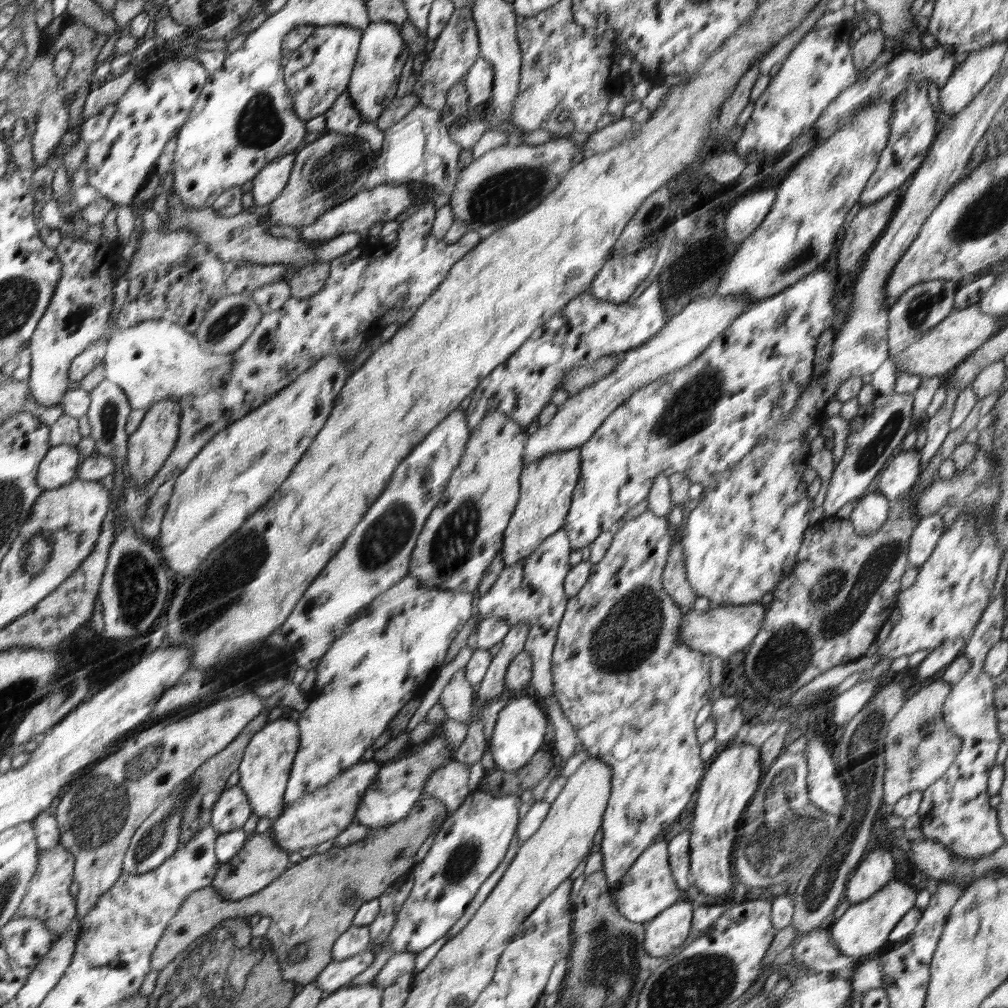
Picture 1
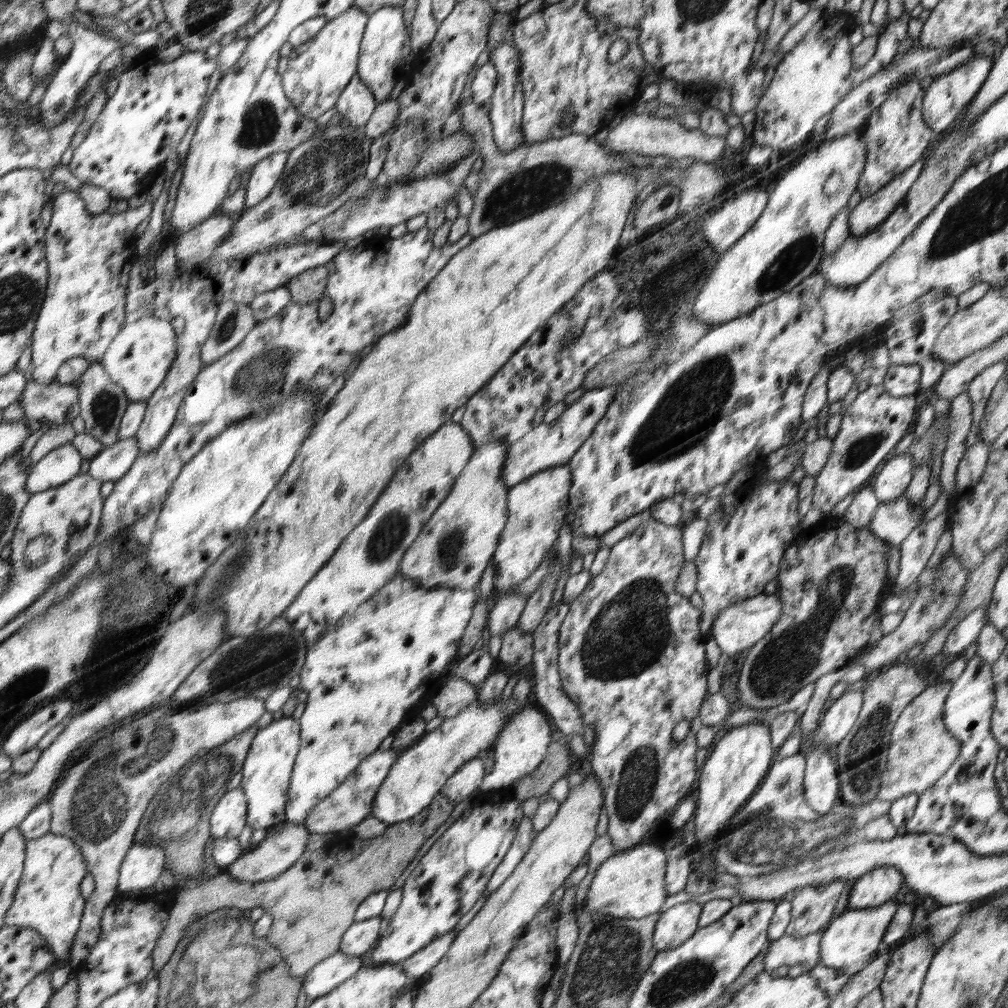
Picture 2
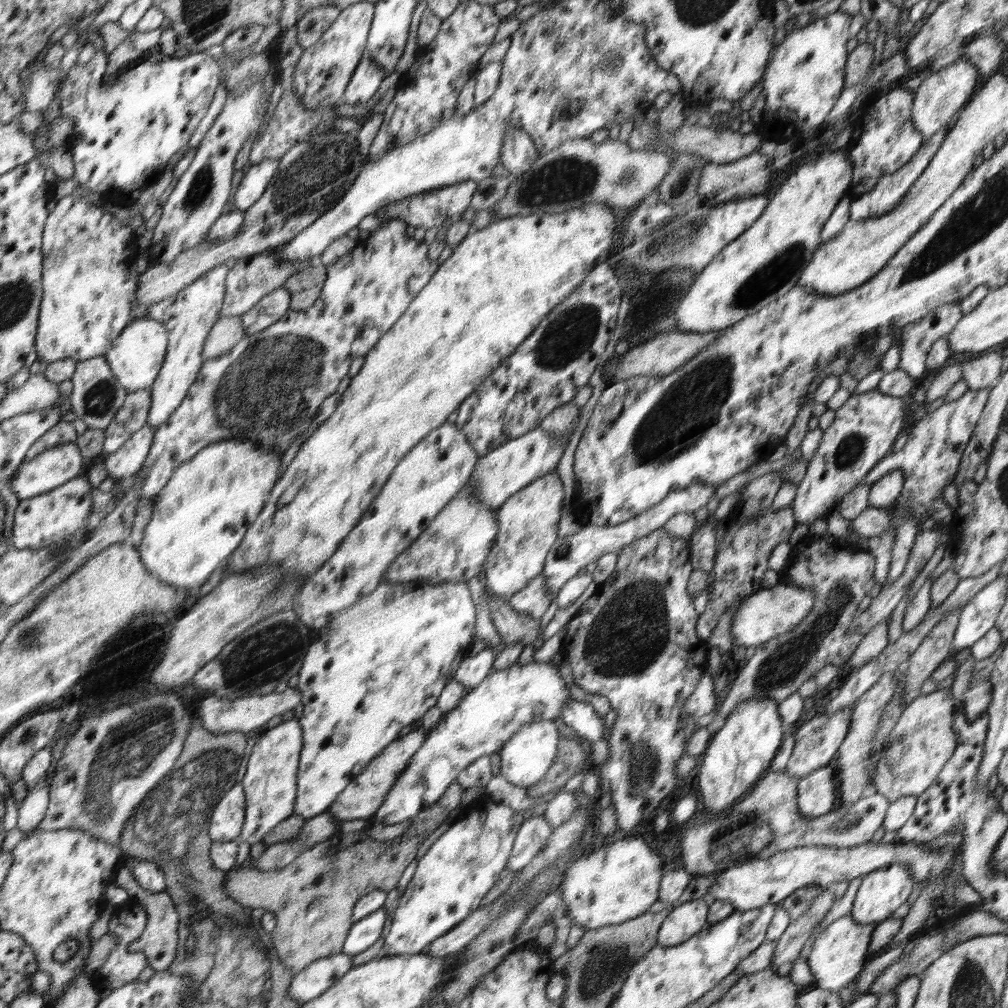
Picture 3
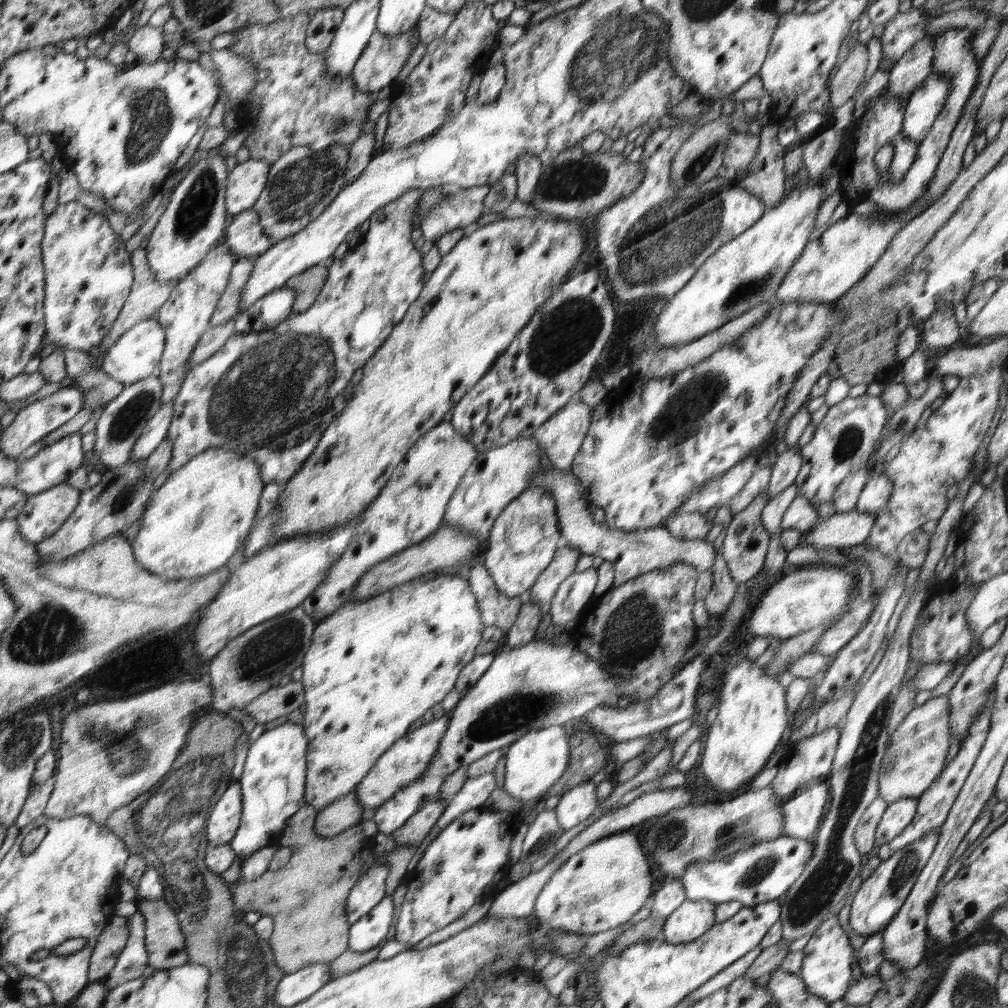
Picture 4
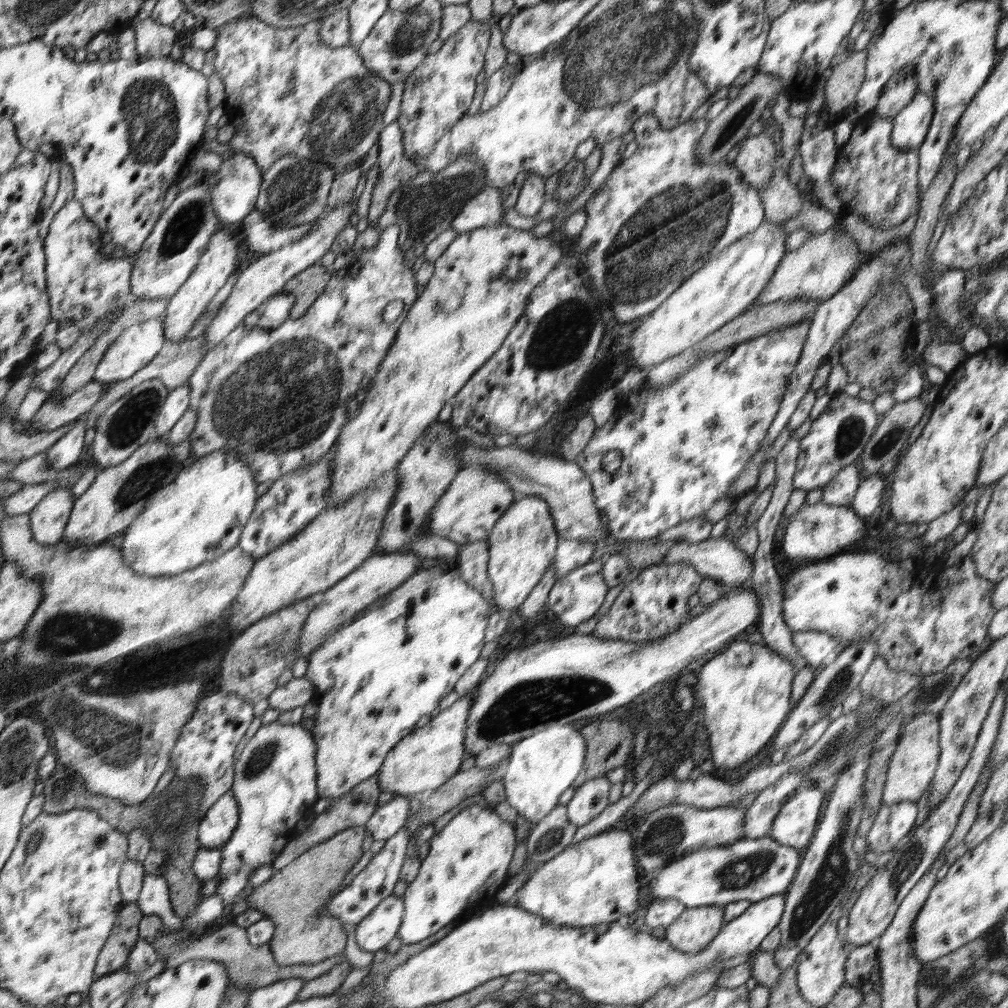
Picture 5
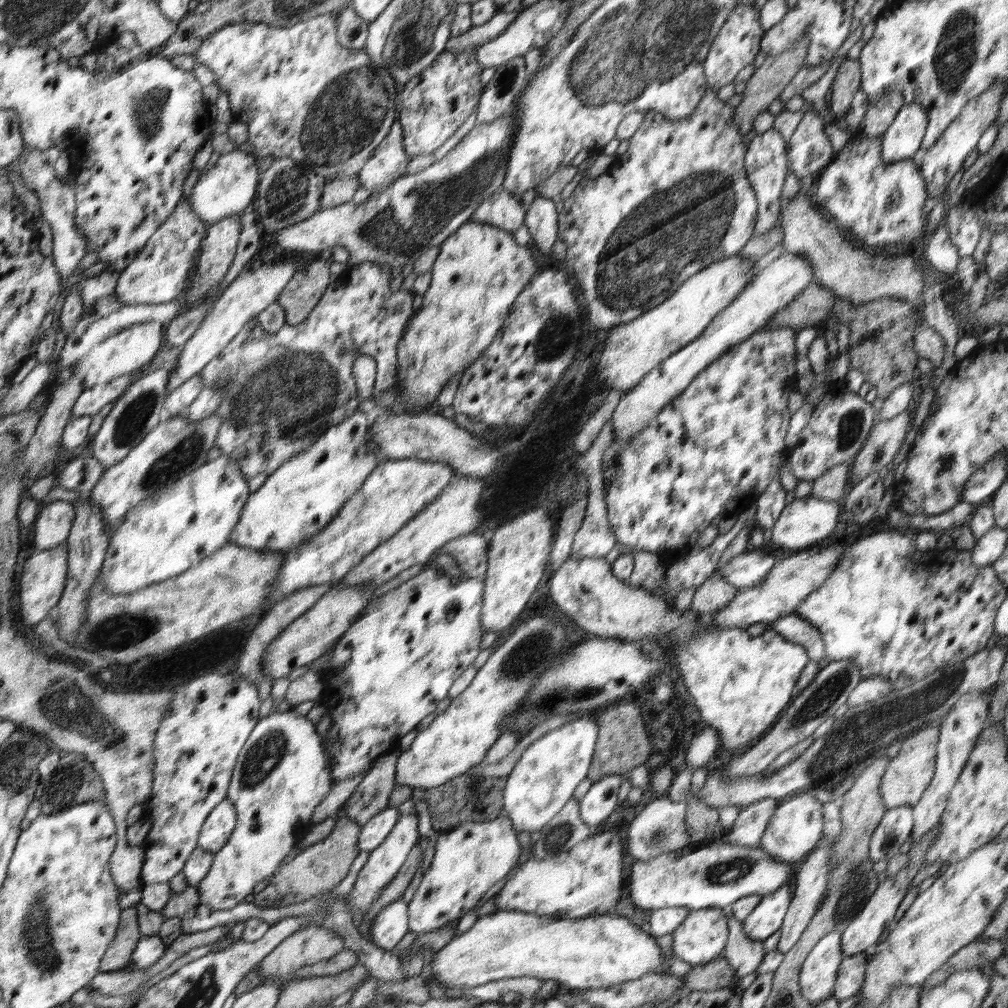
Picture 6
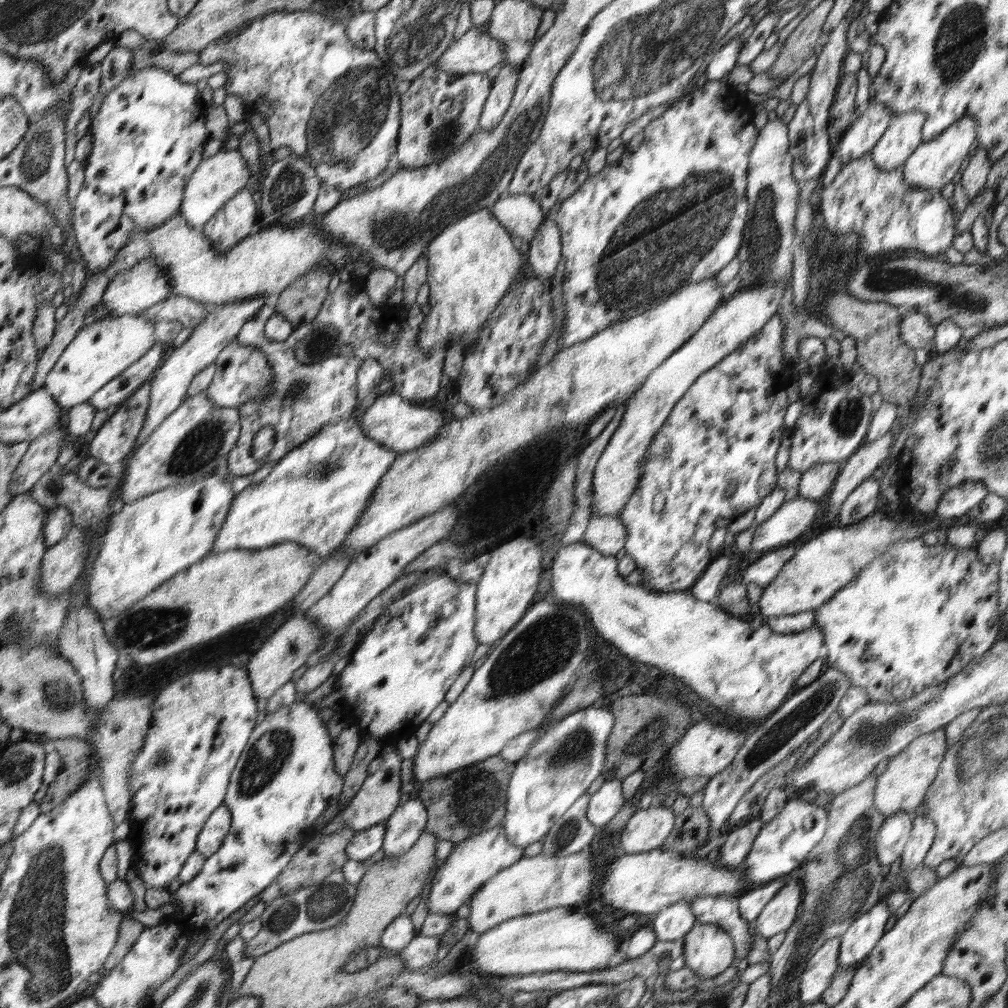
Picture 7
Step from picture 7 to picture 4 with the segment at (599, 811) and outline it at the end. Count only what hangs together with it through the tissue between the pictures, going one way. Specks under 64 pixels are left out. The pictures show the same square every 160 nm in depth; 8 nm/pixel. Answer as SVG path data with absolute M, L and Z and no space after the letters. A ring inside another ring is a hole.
M591 780L568 790L555 808L558 825L568 831L591 816L602 800L597 798L596 784Z

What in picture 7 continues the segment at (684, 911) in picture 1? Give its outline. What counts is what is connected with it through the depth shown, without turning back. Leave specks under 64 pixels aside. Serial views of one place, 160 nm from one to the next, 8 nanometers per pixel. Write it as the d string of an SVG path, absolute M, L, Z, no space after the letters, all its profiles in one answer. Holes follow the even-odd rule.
M696 923L683 939L685 964L700 981L718 976L732 964L734 940L720 926Z

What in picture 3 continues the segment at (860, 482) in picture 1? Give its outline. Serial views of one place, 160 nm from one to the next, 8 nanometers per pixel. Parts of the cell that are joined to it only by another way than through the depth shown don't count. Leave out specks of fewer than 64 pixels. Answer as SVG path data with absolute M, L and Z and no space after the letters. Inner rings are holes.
M876 389L854 393L835 411L832 424L823 431L822 441L810 462L805 477L797 487L793 500L793 511L798 523L810 524L819 517L825 517L869 472L892 451L898 434L902 434L906 426L909 398L888 396Z

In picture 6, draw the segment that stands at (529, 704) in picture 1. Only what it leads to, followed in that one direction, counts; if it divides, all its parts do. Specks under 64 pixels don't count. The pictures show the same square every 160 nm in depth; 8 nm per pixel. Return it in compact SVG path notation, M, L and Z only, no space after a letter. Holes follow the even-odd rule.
M596 714L584 715L543 734L520 755L503 792L503 815L512 820L515 832L536 836L572 800L576 787L591 770L599 735Z

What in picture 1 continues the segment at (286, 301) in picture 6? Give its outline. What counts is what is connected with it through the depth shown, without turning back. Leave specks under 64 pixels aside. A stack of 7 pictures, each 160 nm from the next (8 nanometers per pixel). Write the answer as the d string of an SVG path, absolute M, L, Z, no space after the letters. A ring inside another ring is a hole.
M310 262L296 270L288 280L291 294L300 299L307 299L320 292L329 277L330 262Z

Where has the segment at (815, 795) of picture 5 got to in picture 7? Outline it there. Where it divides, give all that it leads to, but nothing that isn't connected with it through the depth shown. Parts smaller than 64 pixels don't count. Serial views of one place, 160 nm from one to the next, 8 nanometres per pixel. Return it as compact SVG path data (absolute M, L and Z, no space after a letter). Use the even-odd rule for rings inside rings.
M792 799L768 824L763 824L752 849L739 869L750 884L755 887L766 884L772 879L788 875L795 868L804 865L808 854L824 837L827 828L827 813L824 808L814 806L811 801Z

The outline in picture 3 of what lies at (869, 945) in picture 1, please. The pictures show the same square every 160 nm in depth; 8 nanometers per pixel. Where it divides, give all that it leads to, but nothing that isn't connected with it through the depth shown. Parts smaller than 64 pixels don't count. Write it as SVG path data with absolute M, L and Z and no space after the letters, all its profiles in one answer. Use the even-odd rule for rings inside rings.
M844 915L822 930L812 944L807 963L815 976L815 984L825 991L839 993L848 986L865 966L865 954L869 952L870 938L875 926L860 926L852 920L851 915Z

